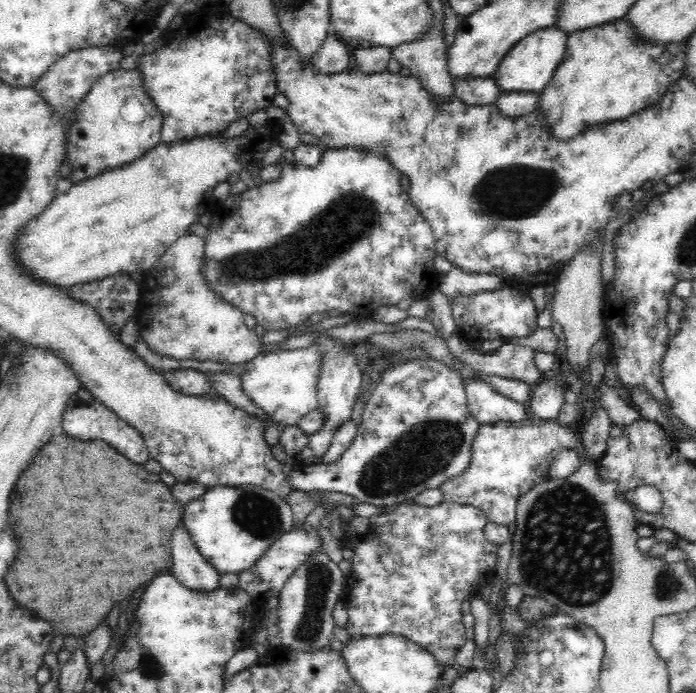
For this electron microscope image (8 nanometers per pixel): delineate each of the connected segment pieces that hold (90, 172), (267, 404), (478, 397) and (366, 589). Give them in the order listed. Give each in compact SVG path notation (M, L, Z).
M112 69L96 80L76 107L67 142L64 185L74 185L147 156L161 144L162 117L140 85L136 70Z
M318 344L294 350L262 353L244 365L241 376L242 388L256 405L268 413L270 419L282 425L295 425L302 416L316 410L317 386L324 358L325 352Z
M486 379L468 380L464 386L468 410L480 425L504 422L518 428L533 416L523 404L496 392Z
M442 501L429 507L418 506L417 504L402 503L395 506L391 512L384 512L377 516L360 517L356 516L354 520L342 519L344 535L340 538L342 548L351 549L354 554L352 562L352 572L347 578L346 592L342 593L342 600L347 606L347 614L349 622L346 624L346 631L351 639L358 639L368 636L383 635L401 635L408 640L416 641L422 645L426 651L431 652L440 663L448 663L457 666L455 662L455 654L457 650L464 644L467 639L465 634L465 626L463 624L463 614L460 611L461 605L472 596L478 595L479 591L495 578L495 567L497 563L498 546L488 542L484 536L484 526L487 524L487 518L484 512L472 505L458 504L452 501Z

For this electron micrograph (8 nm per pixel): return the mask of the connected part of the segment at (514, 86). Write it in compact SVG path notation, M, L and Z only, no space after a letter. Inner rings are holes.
M555 26L536 29L505 52L490 78L496 83L500 94L516 92L524 95L538 95L552 80L556 67L564 56L566 45L567 35L557 30Z

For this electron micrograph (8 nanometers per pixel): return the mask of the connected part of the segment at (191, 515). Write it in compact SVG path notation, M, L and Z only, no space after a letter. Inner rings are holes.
M242 485L239 487L209 488L200 498L184 503L181 523L194 543L196 551L220 575L240 575L254 569L268 548L293 525L292 510L284 498L260 486Z

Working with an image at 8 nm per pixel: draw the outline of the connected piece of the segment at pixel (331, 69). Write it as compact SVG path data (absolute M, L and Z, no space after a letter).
M328 35L311 57L314 70L321 74L336 74L348 68L348 47L336 35Z

